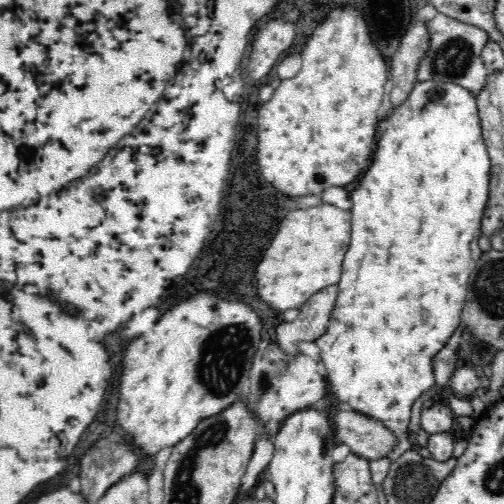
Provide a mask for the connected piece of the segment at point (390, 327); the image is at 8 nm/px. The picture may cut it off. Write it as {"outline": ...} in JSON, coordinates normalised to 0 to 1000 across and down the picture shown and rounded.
{"outline":[[[861,161],[827,163],[813,190],[786,212],[782,226],[770,234],[770,258],[746,286],[746,302],[738,310],[738,329],[722,341],[710,357],[706,373],[698,377],[698,480],[683,512],[679,528],[679,556],[671,563],[671,595],[659,619],[659,635],[651,643],[651,659],[625,675],[643,718],[649,744],[651,774],[659,788],[671,786],[675,800],[694,802],[694,810],[758,835],[770,853],[790,871],[784,891],[768,905],[786,913],[794,903],[821,887],[810,873],[810,841],[813,841],[813,813],[817,802],[853,770],[867,766],[857,730],[857,706],[877,694],[915,637],[915,623],[925,603],[933,544],[956,500],[948,490],[948,476],[956,466],[956,440],[968,397],[972,397],[972,353],[976,353],[976,325],[956,266],[954,238],[944,198],[946,188],[927,175],[901,165],[865,165]]]}

